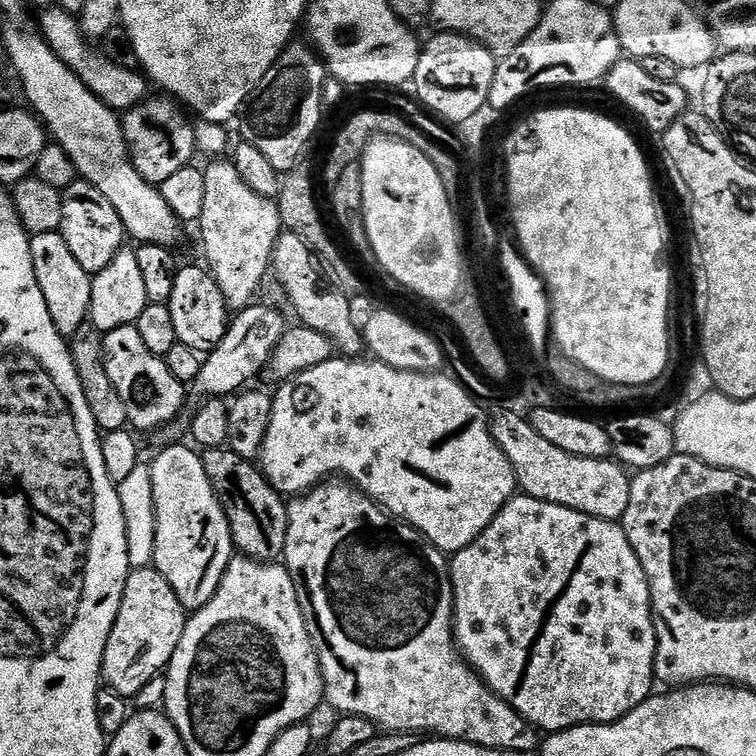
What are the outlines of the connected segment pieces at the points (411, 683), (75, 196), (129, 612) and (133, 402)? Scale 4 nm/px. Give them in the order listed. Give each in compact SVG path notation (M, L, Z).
M329 478L307 492L297 495L296 501L288 504L288 534L286 546L282 553L282 560L289 569L297 570L304 575L302 588L306 593L307 603L310 605L310 616L314 621L315 631L320 631L319 639L327 654L321 655L320 668L324 672L324 687L327 689L327 703L332 703L338 713L350 716L364 716L375 721L389 732L415 732L417 734L439 734L449 740L464 740L467 744L477 744L483 748L496 748L502 754L508 752L532 752L541 747L542 736L535 727L529 725L523 716L508 705L504 699L497 696L488 687L484 677L468 662L462 662L462 652L454 639L454 613L456 610L456 594L452 590L452 573L450 560L436 545L407 522L401 522L397 517L389 514L370 496L365 496L359 488L353 486L344 478Z
M87 182L71 184L63 193L63 198L63 218L60 231L66 238L66 244L73 251L74 258L78 258L82 268L90 274L106 270L114 262L116 255L125 247L126 233L118 210L110 206L110 198L106 198L102 190L98 190Z
M154 566L132 568L128 574L122 606L114 630L106 644L102 680L111 691L125 698L135 698L155 676L161 675L172 661L178 642L182 642L189 613L184 611L174 586Z
M135 324L103 333L102 347L106 372L110 374L110 380L114 382L114 388L118 390L122 402L126 402L128 423L133 429L141 428L148 432L151 428L166 423L171 416L179 414L180 407L184 404L186 385L174 378L165 357L155 356L150 352Z

